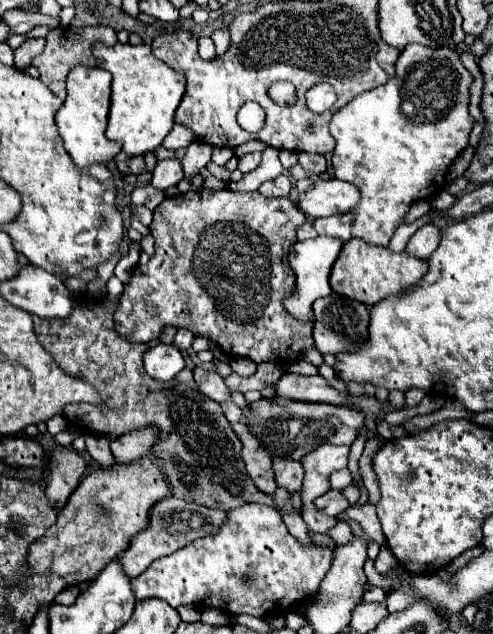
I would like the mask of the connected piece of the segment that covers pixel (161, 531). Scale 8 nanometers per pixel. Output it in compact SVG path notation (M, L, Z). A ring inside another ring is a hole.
M168 497L168 499L160 501L160 503L156 503L152 507L152 513L150 513L148 529L138 533L138 537L134 537L134 541L130 543L126 553L120 557L124 571L130 573L130 577L138 577L140 573L144 573L148 569L148 565L152 561L156 561L160 557L166 557L166 555L172 555L174 551L186 547L194 539L216 533L224 525L226 517L228 517L226 511L208 509L204 505L194 505L194 503L182 501L178 497Z

